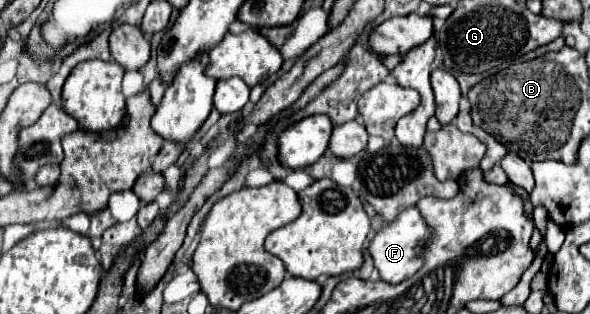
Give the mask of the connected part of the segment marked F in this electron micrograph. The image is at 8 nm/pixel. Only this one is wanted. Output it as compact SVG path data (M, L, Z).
M409 207L403 211L403 215L399 215L393 223L387 223L387 227L379 233L373 235L373 239L369 241L369 255L373 259L375 269L379 271L381 279L387 283L399 283L401 279L407 279L409 275L413 275L423 261L419 259L419 253L423 249L425 237L429 235L429 227L423 221L423 217L419 215L417 207Z

